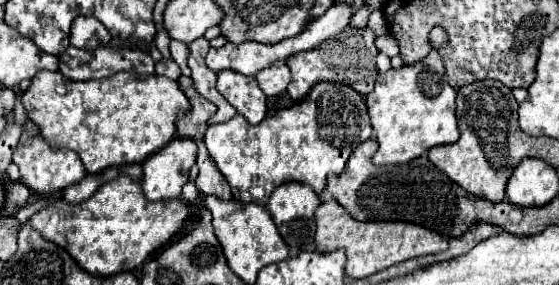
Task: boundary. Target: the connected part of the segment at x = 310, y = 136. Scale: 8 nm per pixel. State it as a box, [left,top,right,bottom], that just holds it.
[204,83,372,205]

